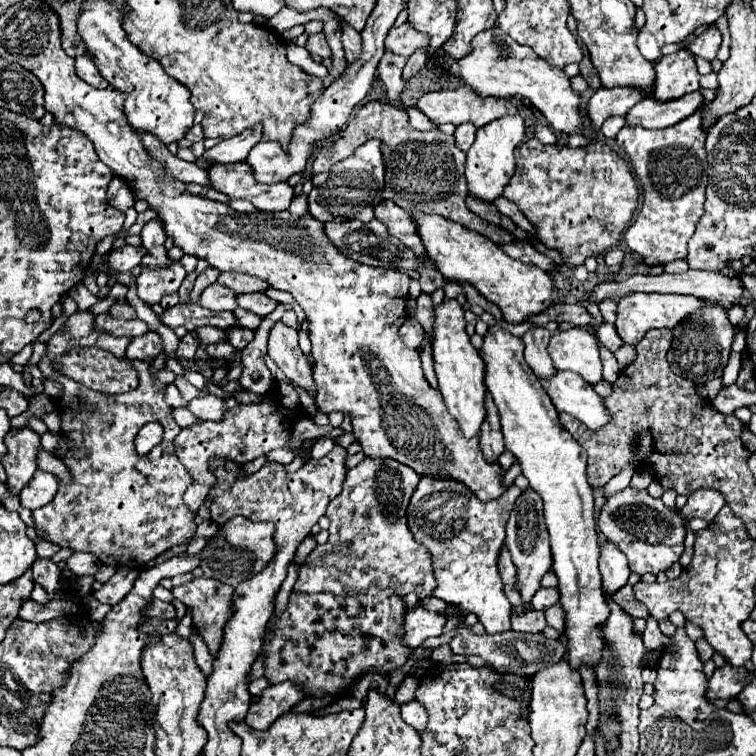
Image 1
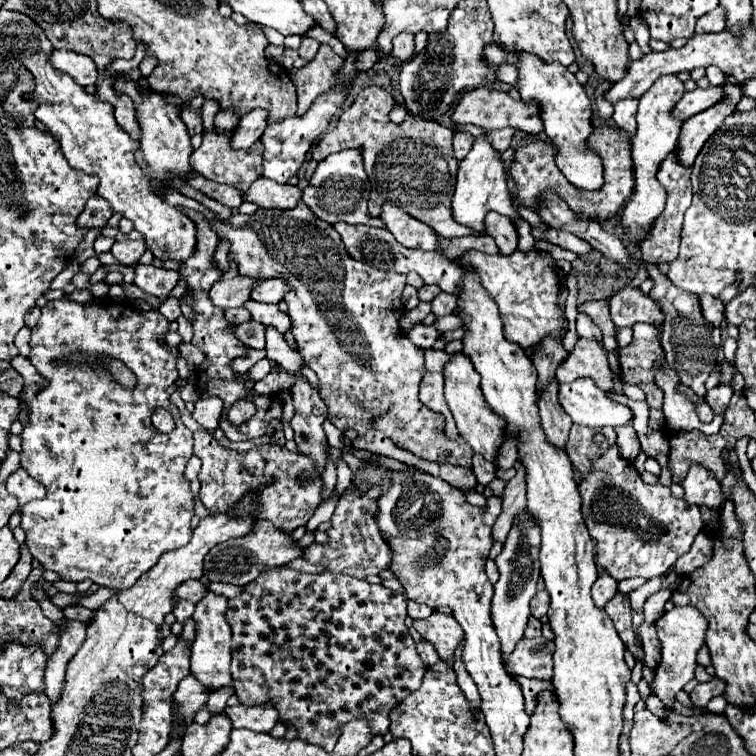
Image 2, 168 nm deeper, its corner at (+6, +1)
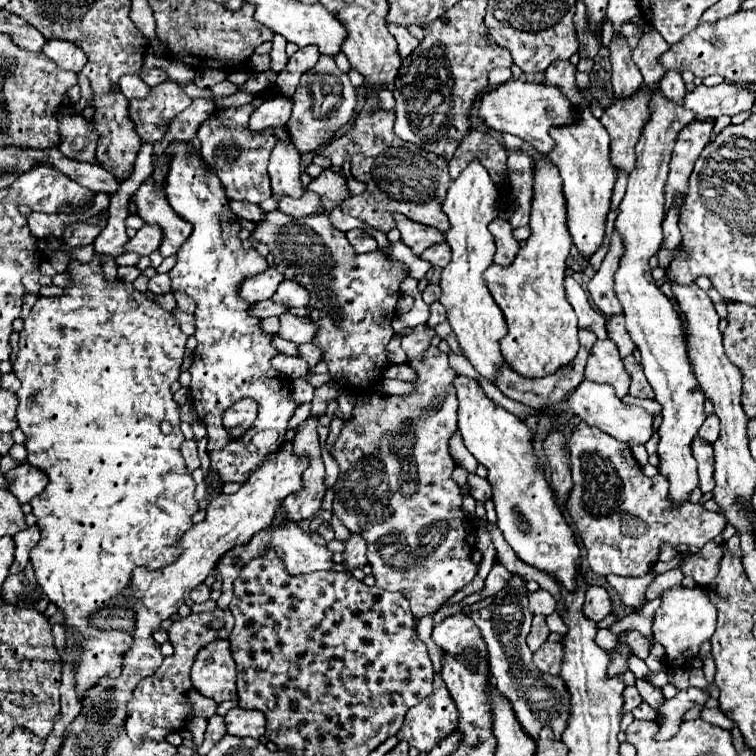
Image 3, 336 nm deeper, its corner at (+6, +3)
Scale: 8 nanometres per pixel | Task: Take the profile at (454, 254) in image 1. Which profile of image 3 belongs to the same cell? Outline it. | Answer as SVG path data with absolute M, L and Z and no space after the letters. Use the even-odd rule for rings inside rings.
M544 155L532 165L534 195L530 209L530 237L518 251L510 267L490 265L484 273L488 289L504 313L508 333L500 339L500 351L506 365L528 377L546 377L560 367L570 365L578 353L578 321L564 295L566 257L570 255L572 239L566 227L566 199L562 193L562 177L558 167Z

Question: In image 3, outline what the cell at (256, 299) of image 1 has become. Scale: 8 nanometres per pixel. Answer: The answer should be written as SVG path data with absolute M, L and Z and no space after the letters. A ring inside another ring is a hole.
M292 313L290 315L280 315L280 331L278 331L278 335L282 335L288 341L312 343L312 339L316 335L314 331L316 331L316 325L308 317L294 317Z

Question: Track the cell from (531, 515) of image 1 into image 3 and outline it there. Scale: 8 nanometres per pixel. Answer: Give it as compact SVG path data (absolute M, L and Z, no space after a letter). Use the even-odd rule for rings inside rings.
M512 575L508 583L508 591L500 591L496 601L480 611L469 612L466 615L474 619L486 643L492 645L490 667L492 677L496 681L496 689L502 697L506 697L512 705L512 711L522 725L524 733L538 741L542 727L550 727L554 731L554 741L560 741L566 721L570 717L570 695L560 677L544 675L532 661L532 651L526 645L526 635L530 631L532 613L528 611L528 593L526 581L518 575Z

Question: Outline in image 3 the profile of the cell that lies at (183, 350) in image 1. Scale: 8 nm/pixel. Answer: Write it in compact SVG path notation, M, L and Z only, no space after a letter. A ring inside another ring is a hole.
M174 291L174 297L178 301L178 309L186 311L186 313L194 313L194 299L190 299L186 293L182 291Z

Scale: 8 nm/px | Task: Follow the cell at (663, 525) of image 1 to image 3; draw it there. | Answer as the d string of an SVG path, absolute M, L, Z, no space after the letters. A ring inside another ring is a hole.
M580 421L574 431L572 439L568 441L570 449L570 465L572 465L572 479L574 487L570 491L568 499L568 513L576 525L576 531L584 543L586 557L590 563L590 569L596 575L622 575L622 577L640 577L658 561L660 545L670 543L678 545L684 543L692 551L700 551L708 541L718 537L724 527L728 525L728 519L722 511L708 511L704 505L684 503L684 507L672 507L668 503L668 481L662 475L646 477L640 471L640 465L632 457L632 451L626 443L620 443L612 439L610 435L604 435L600 429L586 425Z

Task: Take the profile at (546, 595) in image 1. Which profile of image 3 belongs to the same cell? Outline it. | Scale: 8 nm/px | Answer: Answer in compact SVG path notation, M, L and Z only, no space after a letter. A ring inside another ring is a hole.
M540 589L536 593L530 593L530 611L534 615L552 615L556 611L556 601L548 591Z

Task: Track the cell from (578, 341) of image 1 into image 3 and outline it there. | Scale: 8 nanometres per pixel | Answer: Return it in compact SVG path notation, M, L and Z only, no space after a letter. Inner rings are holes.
M610 339L596 341L596 345L588 355L584 377L594 383L612 385L620 399L628 393L628 387L630 387L630 375L624 369L616 343Z

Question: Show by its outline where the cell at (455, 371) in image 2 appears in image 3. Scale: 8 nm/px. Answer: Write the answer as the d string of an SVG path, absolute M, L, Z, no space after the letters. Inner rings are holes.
M456 377L458 391L458 429L466 449L488 469L492 485L492 501L498 513L498 529L502 531L514 553L530 567L544 571L566 591L574 593L580 571L580 547L554 501L554 493L544 477L542 461L534 453L532 429L504 407L490 401L482 387L468 377Z

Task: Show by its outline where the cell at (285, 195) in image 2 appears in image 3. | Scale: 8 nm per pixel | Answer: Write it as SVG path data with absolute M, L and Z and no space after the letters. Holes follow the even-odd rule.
M306 189L306 195L302 195L300 199L280 199L278 207L280 207L282 213L294 215L296 219L310 217L310 215L322 211L320 197L316 193L312 193L312 191L308 191L308 189Z

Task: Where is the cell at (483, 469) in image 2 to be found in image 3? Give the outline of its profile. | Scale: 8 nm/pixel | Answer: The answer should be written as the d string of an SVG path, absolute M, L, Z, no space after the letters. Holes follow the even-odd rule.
M470 473L468 483L466 483L466 487L460 487L460 493L462 493L462 495L470 493L470 495L474 497L474 501L478 501L478 503L486 503L486 501L492 497L492 487L490 487L488 479L482 479L482 477Z

